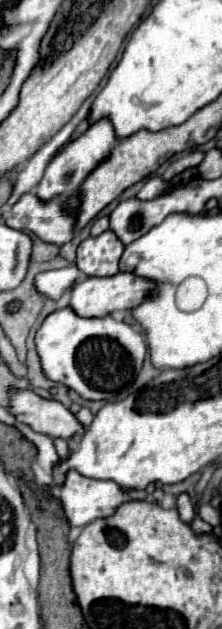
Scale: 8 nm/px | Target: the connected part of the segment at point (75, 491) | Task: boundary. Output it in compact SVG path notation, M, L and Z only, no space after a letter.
M69 474L65 486L59 488L57 498L61 500L71 526L69 536L73 528L77 528L81 534L83 528L93 520L113 514L123 502L123 494L117 490L115 482L101 482L81 474Z

